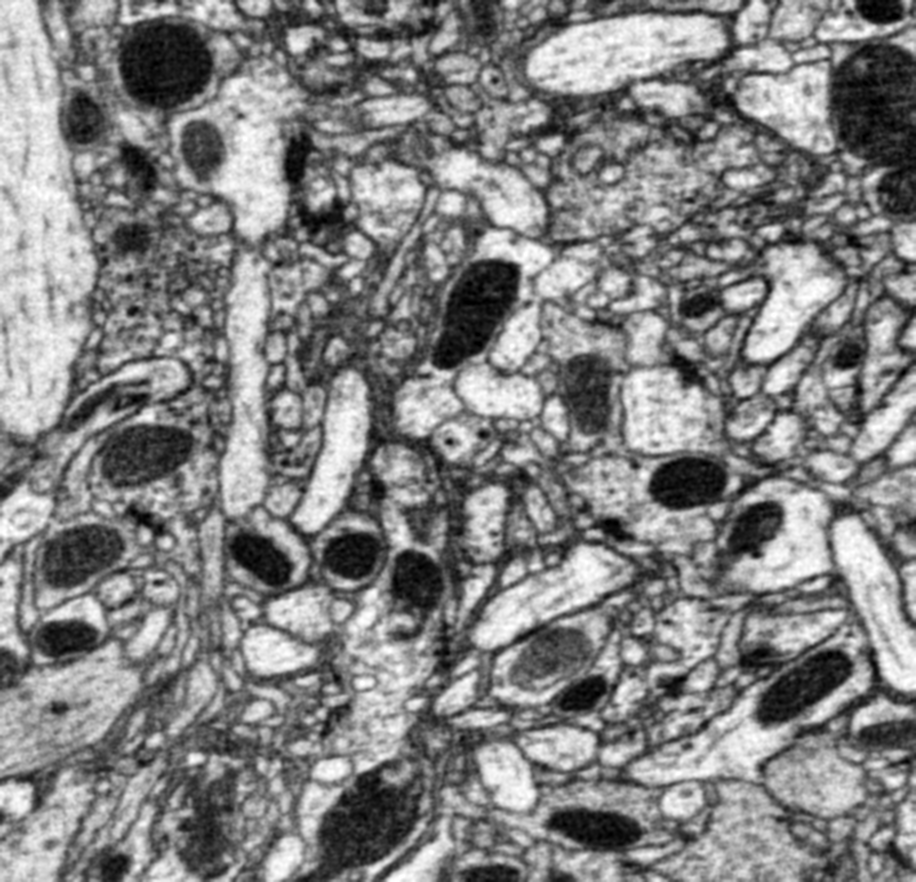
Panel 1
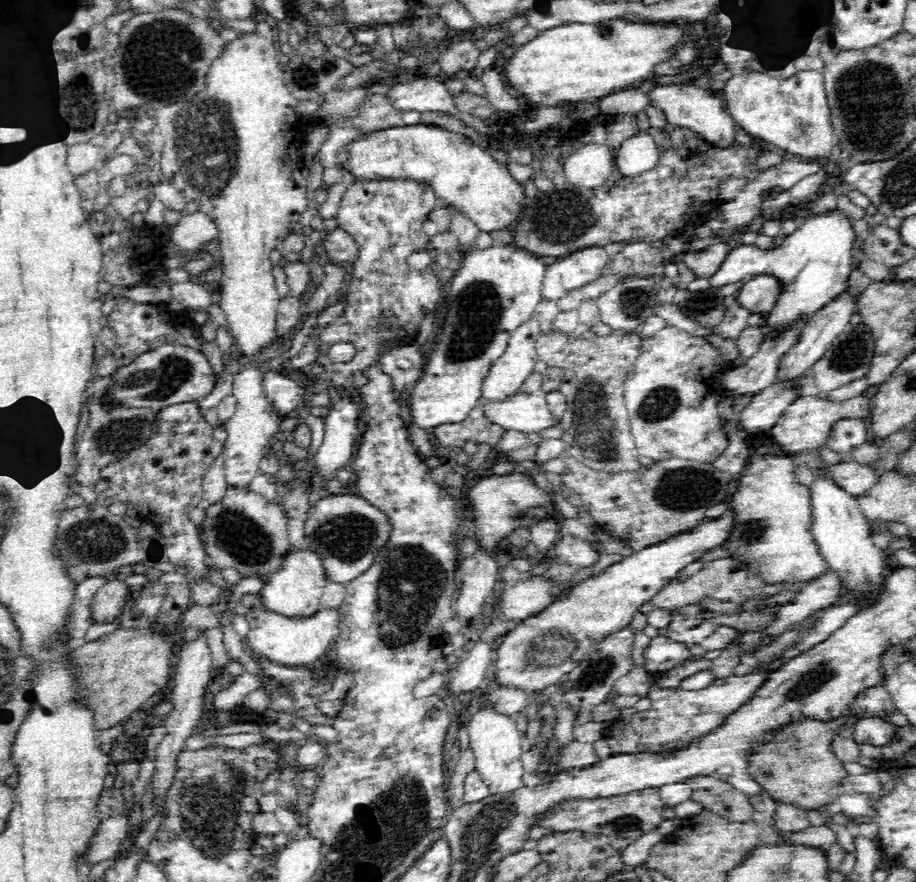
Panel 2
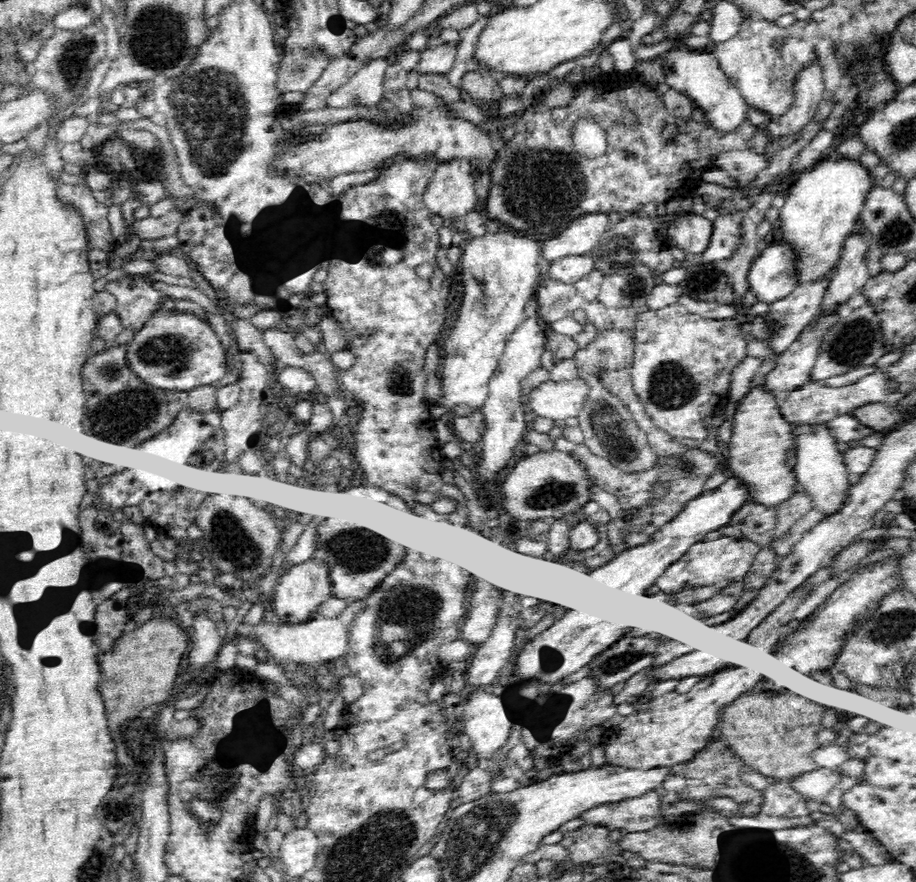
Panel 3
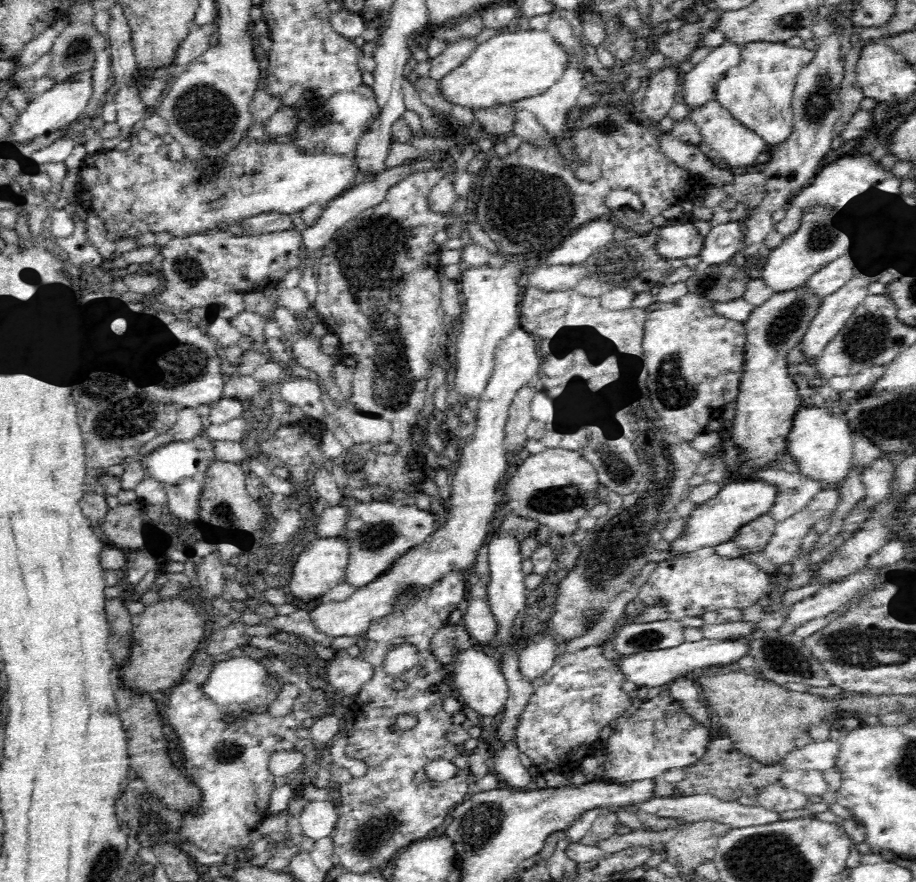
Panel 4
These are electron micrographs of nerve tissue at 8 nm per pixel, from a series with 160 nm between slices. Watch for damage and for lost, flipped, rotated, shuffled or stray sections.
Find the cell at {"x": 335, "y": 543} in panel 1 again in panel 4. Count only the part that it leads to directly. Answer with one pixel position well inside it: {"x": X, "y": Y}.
{"x": 378, "y": 532}

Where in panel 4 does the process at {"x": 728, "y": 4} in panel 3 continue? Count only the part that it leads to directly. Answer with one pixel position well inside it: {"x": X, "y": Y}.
{"x": 700, "y": 84}

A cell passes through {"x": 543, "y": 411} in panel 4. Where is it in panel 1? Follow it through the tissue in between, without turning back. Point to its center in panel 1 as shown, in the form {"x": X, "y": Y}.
{"x": 487, "y": 392}

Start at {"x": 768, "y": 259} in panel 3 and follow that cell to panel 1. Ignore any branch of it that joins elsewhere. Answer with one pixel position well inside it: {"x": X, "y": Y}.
{"x": 736, "y": 301}

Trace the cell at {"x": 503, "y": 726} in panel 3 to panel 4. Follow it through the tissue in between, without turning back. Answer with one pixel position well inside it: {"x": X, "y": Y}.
{"x": 479, "y": 683}

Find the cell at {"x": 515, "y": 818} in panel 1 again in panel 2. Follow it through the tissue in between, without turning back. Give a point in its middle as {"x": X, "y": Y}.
{"x": 636, "y": 814}

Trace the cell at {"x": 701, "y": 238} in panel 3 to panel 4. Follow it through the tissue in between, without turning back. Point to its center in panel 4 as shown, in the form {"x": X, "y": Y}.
{"x": 676, "y": 240}

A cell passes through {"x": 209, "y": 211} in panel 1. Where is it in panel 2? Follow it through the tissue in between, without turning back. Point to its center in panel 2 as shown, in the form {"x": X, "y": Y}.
{"x": 193, "y": 231}

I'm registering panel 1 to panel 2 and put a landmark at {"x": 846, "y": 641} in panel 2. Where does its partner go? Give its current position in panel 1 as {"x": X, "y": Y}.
{"x": 848, "y": 631}

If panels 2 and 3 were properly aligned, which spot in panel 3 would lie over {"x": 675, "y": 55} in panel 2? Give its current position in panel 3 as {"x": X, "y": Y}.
{"x": 668, "y": 16}

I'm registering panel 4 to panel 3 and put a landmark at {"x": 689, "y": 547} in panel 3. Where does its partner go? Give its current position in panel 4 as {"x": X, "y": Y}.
{"x": 685, "y": 564}

